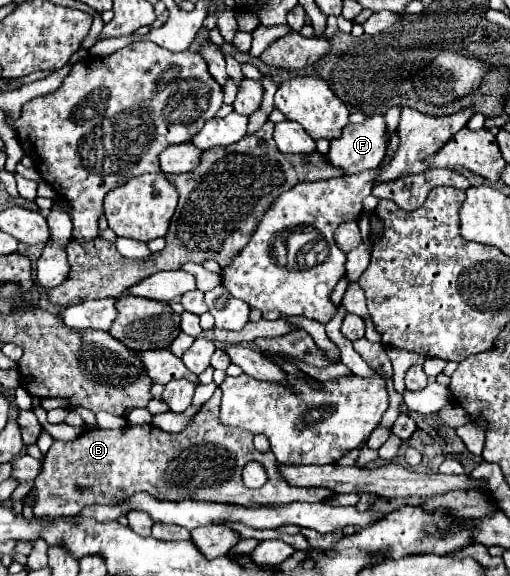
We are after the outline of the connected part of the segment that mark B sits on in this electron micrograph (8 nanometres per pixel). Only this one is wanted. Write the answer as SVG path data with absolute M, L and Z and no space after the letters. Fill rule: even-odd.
M220 390L214 392L214 396L196 412L196 416L188 422L188 426L180 434L170 434L164 430L158 430L150 424L142 426L124 426L118 430L100 430L92 428L86 430L80 438L74 442L54 442L50 450L46 452L46 468L38 474L34 480L34 488L30 494L24 496L22 504L30 506L36 518L58 518L64 516L60 510L82 510L86 504L108 504L116 502L120 498L126 498L134 492L148 492L160 500L210 500L210 502L232 502L240 506L260 506L260 504L288 504L288 502L322 502L332 494L328 488L300 488L300 486L288 486L280 474L280 464L276 462L272 452L258 452L252 444L252 434L246 430L232 430L220 424L218 420L218 408L220 408ZM250 460L260 462L264 468L268 480L262 488L250 490L242 482L242 468ZM58 494L70 496L68 508L60 504Z

